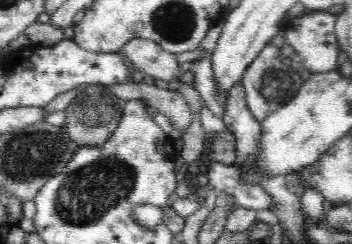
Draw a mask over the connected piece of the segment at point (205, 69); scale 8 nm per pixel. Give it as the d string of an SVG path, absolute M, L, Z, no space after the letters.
M198 57L190 63L190 75L192 75L192 87L200 93L202 99L206 102L206 106L216 115L222 118L222 103L218 103L214 94L213 75L211 70L211 61L207 57Z

